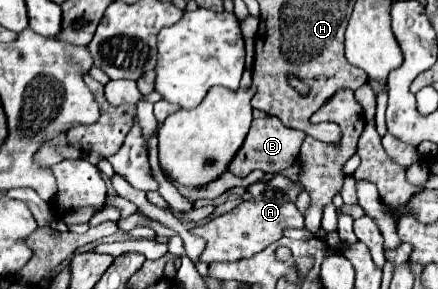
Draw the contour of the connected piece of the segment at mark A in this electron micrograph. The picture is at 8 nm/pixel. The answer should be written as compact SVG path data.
M277 174L273 180L269 182L257 182L253 186L249 186L249 194L253 196L251 202L241 202L235 210L219 216L219 218L213 218L213 220L207 220L203 226L197 226L193 232L203 236L207 240L207 248L205 252L201 254L201 260L211 264L211 262L237 262L241 258L251 258L255 256L257 252L265 250L269 244L277 242L281 236L283 236L283 230L285 228L303 228L303 214L297 210L295 206L295 200L297 200L297 194L301 192L301 186L281 174Z

